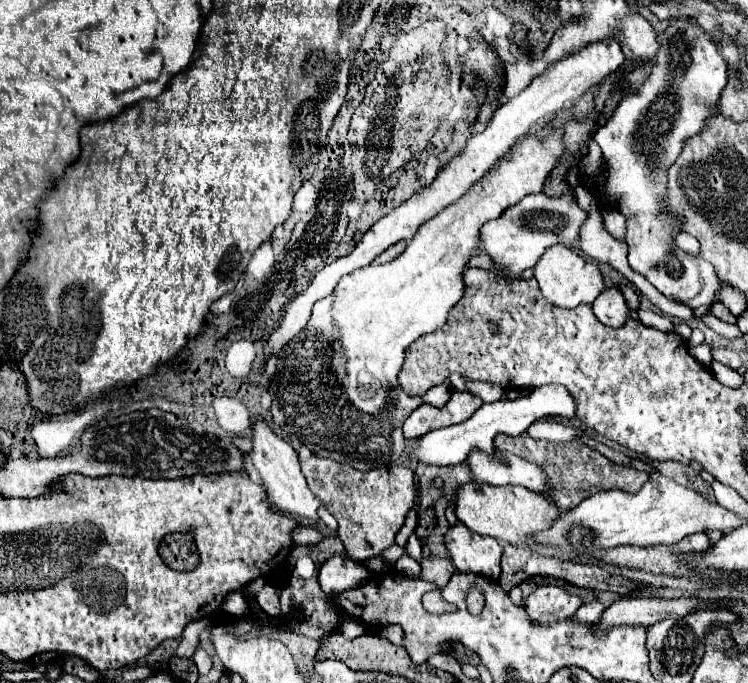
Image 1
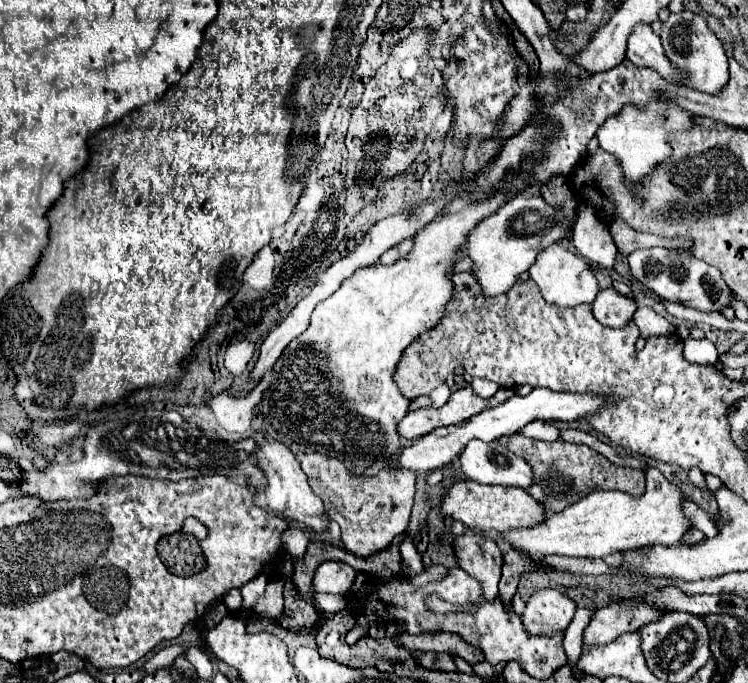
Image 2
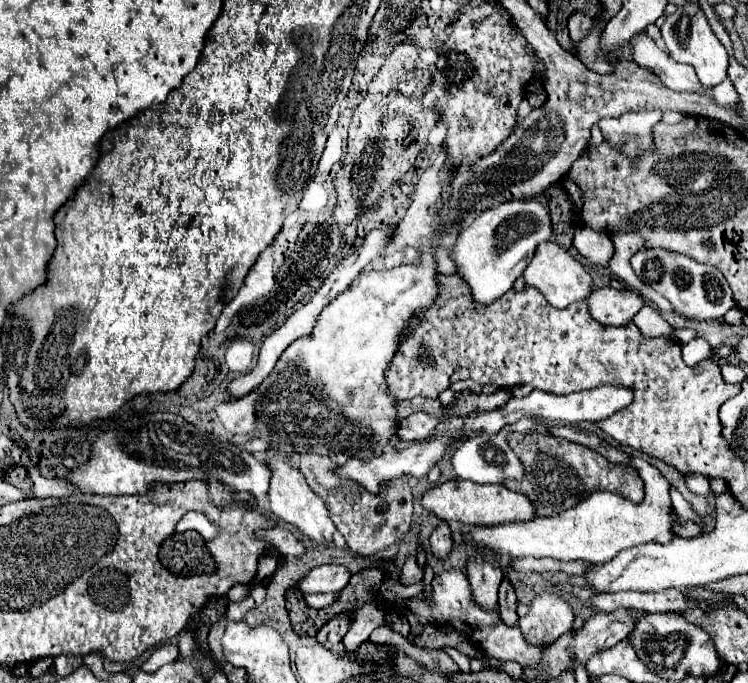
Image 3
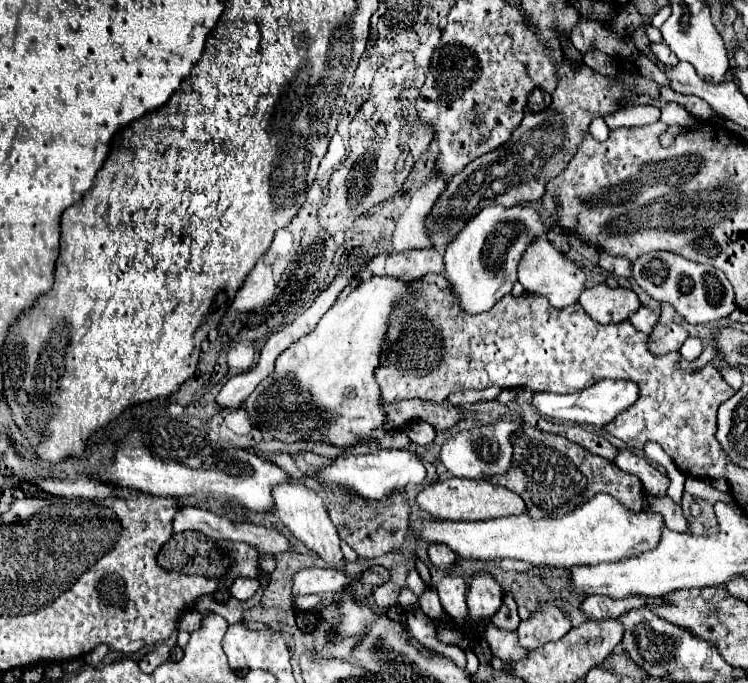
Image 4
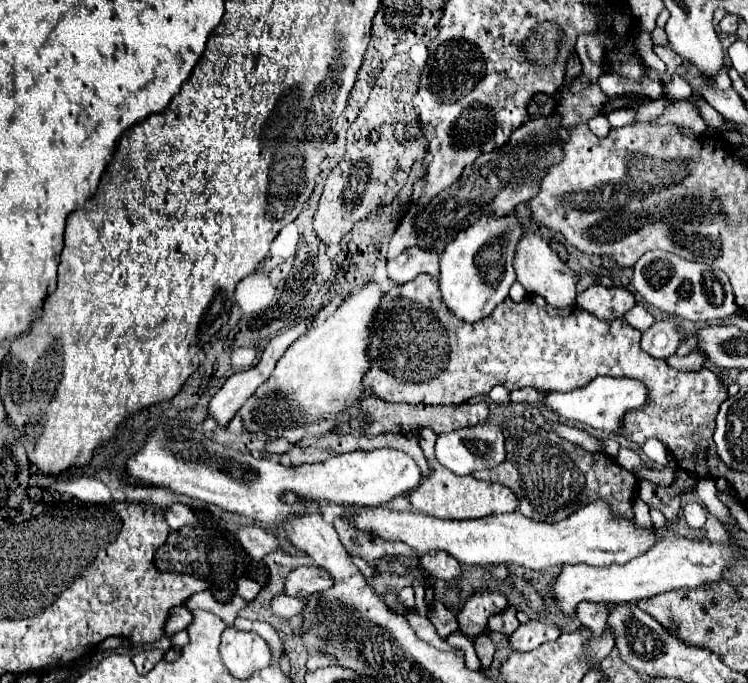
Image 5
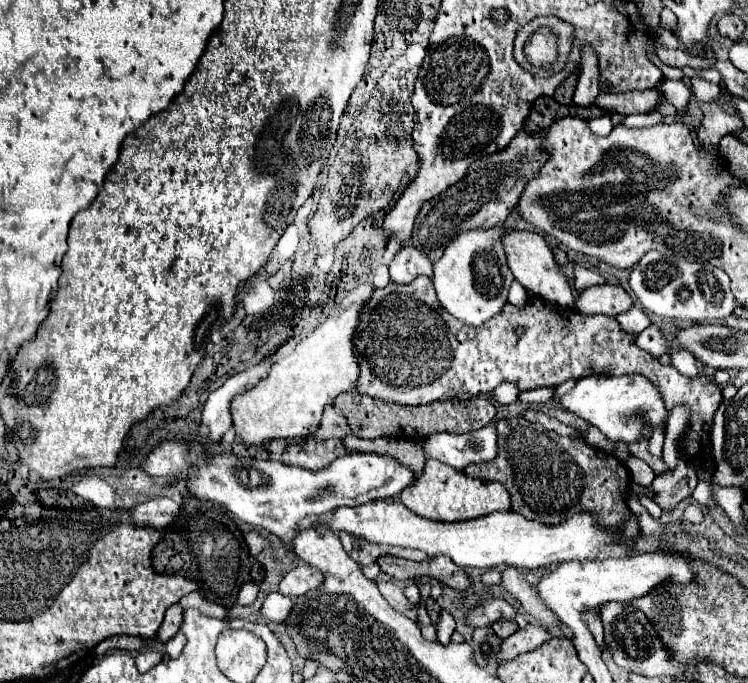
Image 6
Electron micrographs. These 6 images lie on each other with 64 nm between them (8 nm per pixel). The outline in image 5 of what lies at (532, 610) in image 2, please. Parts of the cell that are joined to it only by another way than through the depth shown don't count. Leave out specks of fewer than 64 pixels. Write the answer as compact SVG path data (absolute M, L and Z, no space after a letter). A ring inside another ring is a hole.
M536 618L526 624L520 624L518 630L512 634L510 642L516 652L530 652L548 640L556 640L560 634L562 634L562 628L558 624Z

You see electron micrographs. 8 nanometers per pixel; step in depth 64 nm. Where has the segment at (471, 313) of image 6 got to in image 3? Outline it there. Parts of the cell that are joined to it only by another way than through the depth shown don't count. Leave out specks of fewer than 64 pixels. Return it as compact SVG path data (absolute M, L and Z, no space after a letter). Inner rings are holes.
M538 198L502 202L482 212L470 226L462 230L450 256L458 266L458 274L472 288L472 296L480 304L490 304L506 294L518 276L522 276L528 260L532 260L538 244L552 240L550 212Z

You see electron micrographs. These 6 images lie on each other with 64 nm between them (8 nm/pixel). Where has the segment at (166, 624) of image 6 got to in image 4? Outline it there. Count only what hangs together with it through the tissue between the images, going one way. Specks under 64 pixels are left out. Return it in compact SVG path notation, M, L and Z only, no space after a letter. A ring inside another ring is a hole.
M188 610L188 612L182 614L182 618L180 618L180 630L194 632L196 628L200 628L200 622L202 622L202 614L200 614L198 610Z

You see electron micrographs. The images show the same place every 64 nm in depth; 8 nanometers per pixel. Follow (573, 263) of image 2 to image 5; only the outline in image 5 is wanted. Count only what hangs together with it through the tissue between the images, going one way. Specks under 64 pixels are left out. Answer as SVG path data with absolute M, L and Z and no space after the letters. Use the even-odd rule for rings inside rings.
M526 232L518 244L518 252L514 258L514 268L518 274L518 282L526 288L528 294L540 294L548 304L556 308L572 306L576 302L576 272L558 258L558 254L548 246L548 242L536 234Z

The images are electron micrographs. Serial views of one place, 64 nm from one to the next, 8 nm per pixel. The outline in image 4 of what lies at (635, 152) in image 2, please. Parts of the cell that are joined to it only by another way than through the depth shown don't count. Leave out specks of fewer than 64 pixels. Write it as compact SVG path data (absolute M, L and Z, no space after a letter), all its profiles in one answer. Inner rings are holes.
M637 105L624 108L624 112L616 112L616 116L606 116L604 122L610 130L616 128L638 128L652 124L660 118L660 108L652 105Z

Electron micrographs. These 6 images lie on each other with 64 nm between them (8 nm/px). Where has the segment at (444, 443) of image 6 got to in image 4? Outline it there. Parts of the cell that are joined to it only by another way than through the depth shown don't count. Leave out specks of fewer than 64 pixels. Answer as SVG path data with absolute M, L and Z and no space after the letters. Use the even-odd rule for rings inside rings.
M498 422L490 426L472 428L468 432L458 432L450 436L450 440L442 446L440 458L444 466L458 478L470 478L470 480L484 480L490 476L506 474L512 466L512 446L510 446L510 434L512 434L510 422Z

